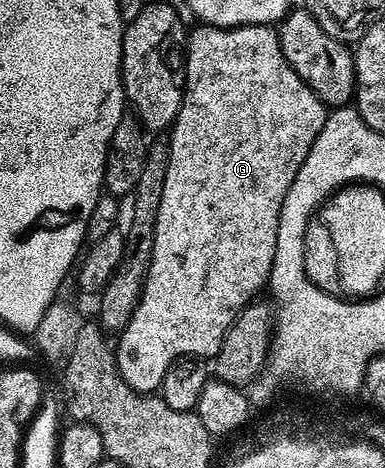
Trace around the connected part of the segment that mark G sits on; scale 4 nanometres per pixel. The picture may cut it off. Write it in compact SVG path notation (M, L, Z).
M197 26L197 31L186 39L186 70L184 73L184 100L180 102L180 112L176 122L170 128L169 168L166 169L166 181L162 190L161 205L158 206L157 225L154 229L152 259L147 267L143 291L137 301L133 315L123 331L119 332L117 343L114 343L116 364L120 375L135 391L145 393L159 392L162 377L166 377L166 369L178 359L185 357L215 357L222 345L225 333L240 314L243 307L257 298L260 290L268 287L270 269L274 265L274 245L278 245L278 213L282 213L282 201L286 201L286 193L290 193L290 185L294 185L294 177L298 177L298 169L302 169L302 161L306 161L306 153L310 153L310 145L322 133L322 125L328 120L325 105L306 83L298 77L298 73L286 61L280 48L279 34L271 26L255 27L210 27Z

